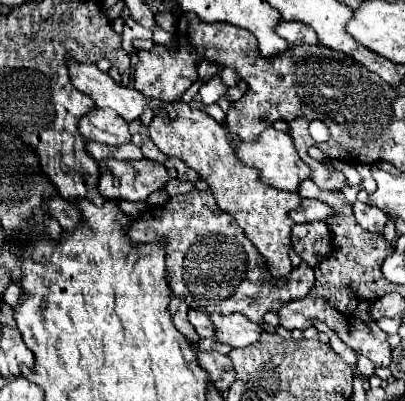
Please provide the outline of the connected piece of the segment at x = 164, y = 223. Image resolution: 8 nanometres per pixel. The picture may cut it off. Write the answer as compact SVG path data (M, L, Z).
M194 189L190 193L170 197L164 205L150 207L148 211L144 211L142 215L138 215L132 221L128 235L130 235L132 241L138 241L138 243L154 241L154 239L160 239L160 237L168 239L166 271L168 271L170 289L176 297L184 299L188 303L188 307L194 309L194 311L222 313L222 315L230 315L230 313L238 311L238 313L246 315L250 321L262 323L264 313L280 311L280 307L284 303L294 301L294 299L304 299L314 285L314 269L308 267L304 261L298 267L294 267L290 271L290 275L286 275L286 277L268 275L270 271L266 267L266 261L258 253L258 249L250 243L250 239L246 239L246 235L244 235L242 227L236 223L236 219L232 219L230 213L222 211L216 205L210 189L206 189L206 191Z

